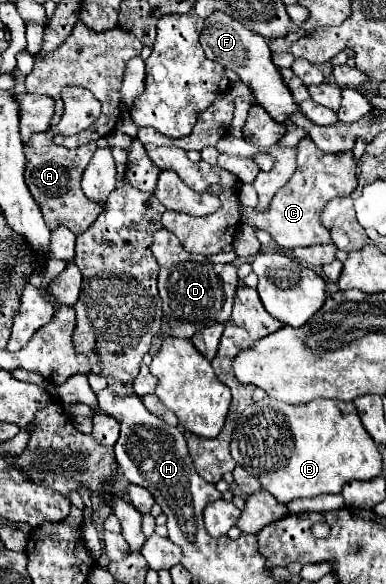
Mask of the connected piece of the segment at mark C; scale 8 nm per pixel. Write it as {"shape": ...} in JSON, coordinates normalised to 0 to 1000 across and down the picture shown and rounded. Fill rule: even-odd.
{"shape":[[[785,235],[769,248],[769,289],[744,310],[744,317],[733,317],[712,330],[697,361],[661,375],[661,361],[650,354],[624,354],[630,382],[655,385],[666,392],[687,392],[738,426],[858,416],[847,392],[837,392],[837,382],[826,378],[826,365],[837,361],[837,351],[847,351],[847,344],[920,327],[925,320],[920,289],[925,283],[915,276],[915,259],[837,262],[832,255],[816,252],[806,235]]]}

